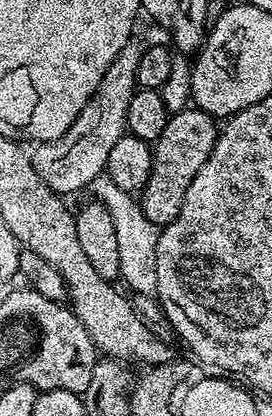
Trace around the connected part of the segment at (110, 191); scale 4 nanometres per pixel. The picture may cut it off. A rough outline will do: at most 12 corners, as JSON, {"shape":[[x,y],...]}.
{"shape":[[100,177],[94,198],[113,213],[121,279],[139,297],[157,289],[160,224],[140,200]]}

